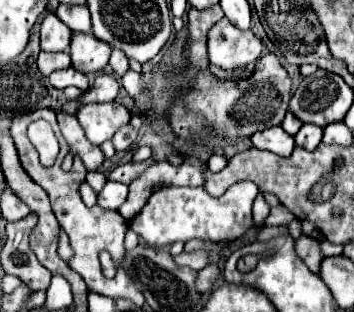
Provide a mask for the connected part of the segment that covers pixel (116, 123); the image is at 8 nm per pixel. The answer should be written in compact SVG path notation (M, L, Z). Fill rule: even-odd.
M113 101L113 103L91 103L91 105L83 103L75 111L75 117L79 119L81 127L85 129L87 139L93 145L101 145L103 141L111 139L131 119L129 111L117 101Z

